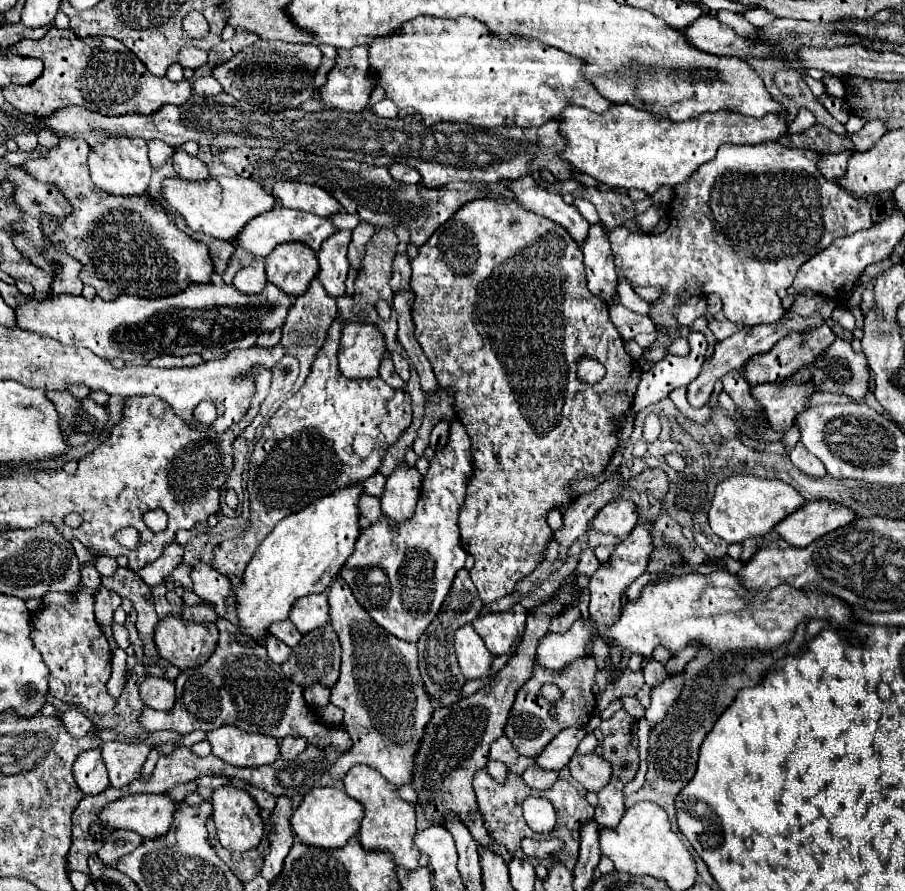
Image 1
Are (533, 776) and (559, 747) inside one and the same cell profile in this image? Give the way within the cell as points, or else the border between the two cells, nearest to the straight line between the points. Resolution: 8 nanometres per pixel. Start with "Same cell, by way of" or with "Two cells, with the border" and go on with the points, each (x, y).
Two cells, with the border (535, 765), (538, 765), (540, 768), (543, 768), (544, 770), (558, 771)

